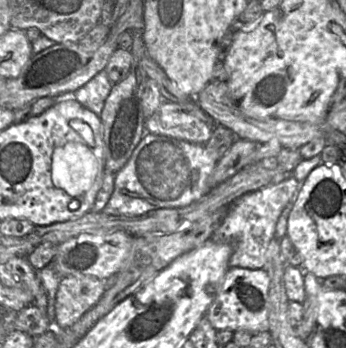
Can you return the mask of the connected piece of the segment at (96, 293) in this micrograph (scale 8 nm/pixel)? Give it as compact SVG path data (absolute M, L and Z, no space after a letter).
M86 275L61 279L56 295L56 321L61 328L76 323L105 293L105 280Z

